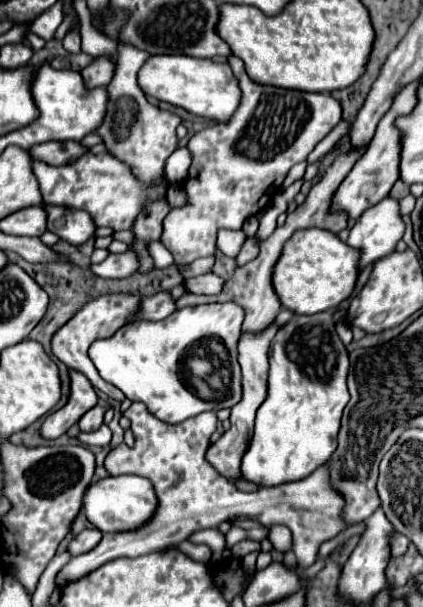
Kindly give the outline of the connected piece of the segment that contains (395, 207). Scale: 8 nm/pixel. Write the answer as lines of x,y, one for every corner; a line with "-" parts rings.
388,195
378,207
370,207
370,211
360,215
346,243
362,251
360,267
364,267
390,255
402,239
404,229
406,225
400,217
400,203

